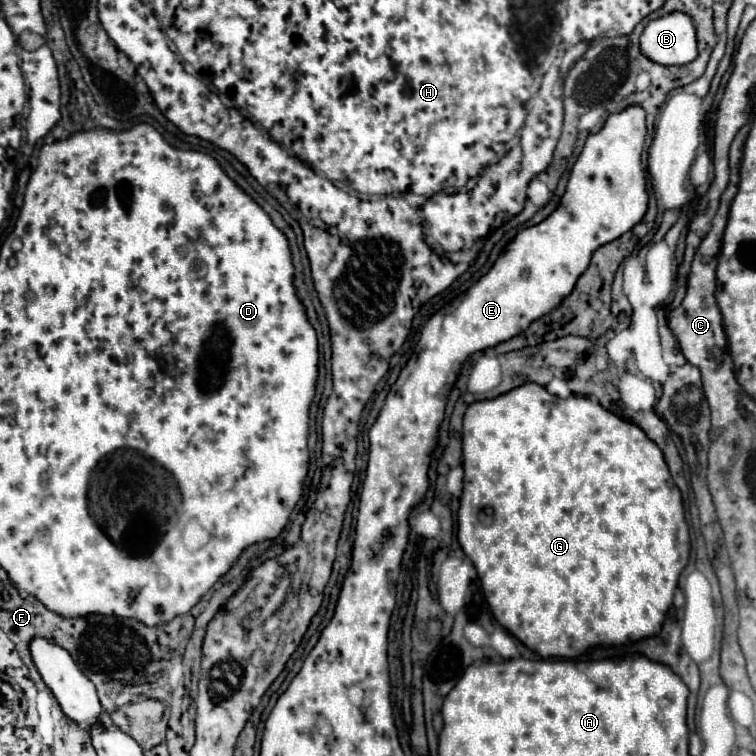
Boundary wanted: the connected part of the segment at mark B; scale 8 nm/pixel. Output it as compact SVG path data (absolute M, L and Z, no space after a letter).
M683 11L649 21L641 35L641 51L661 65L685 65L697 57L695 21Z

